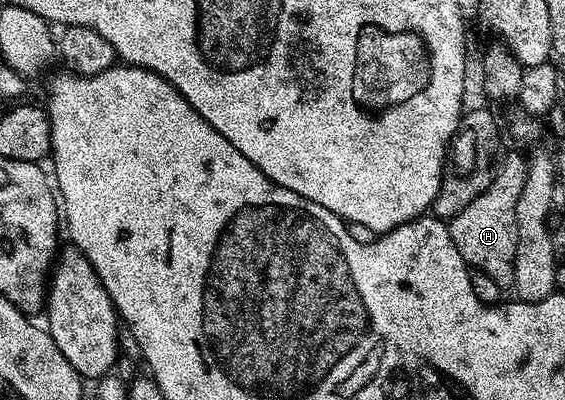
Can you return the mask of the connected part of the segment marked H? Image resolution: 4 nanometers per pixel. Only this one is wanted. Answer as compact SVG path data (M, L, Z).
M509 151L502 156L489 186L479 195L472 195L469 205L454 212L449 219L453 245L457 245L457 253L461 253L468 268L493 277L501 289L513 284L513 257L517 253L517 197L521 197L521 185L525 185L528 161L526 154Z

